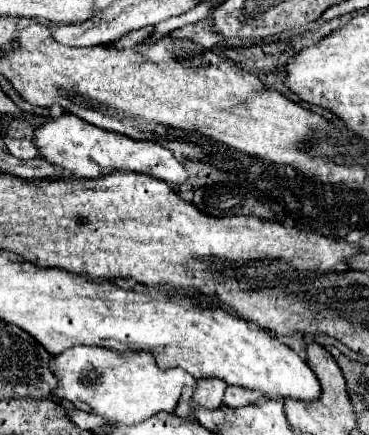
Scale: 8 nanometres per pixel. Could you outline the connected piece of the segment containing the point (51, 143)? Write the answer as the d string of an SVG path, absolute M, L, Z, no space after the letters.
M69 112L51 120L49 124L35 128L33 142L39 148L41 156L45 156L45 160L59 164L61 168L81 178L97 178L97 176L107 176L113 170L125 170L125 172L137 172L137 174L159 178L169 186L179 186L189 180L187 170L173 156L169 148L163 148L157 142L129 140L127 136L93 128L93 124L85 124L85 120Z

